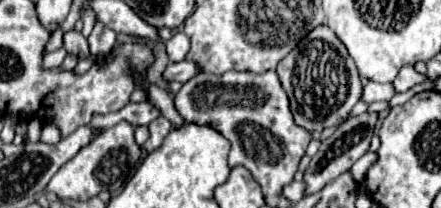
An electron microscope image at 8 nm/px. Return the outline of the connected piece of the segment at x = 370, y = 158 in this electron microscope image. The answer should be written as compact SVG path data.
M366 152L360 160L356 160L354 164L352 164L352 168L350 168L350 174L354 176L354 180L356 182L362 182L364 180L364 176L366 176L366 170L370 168L370 164L376 160L376 154L374 152Z

